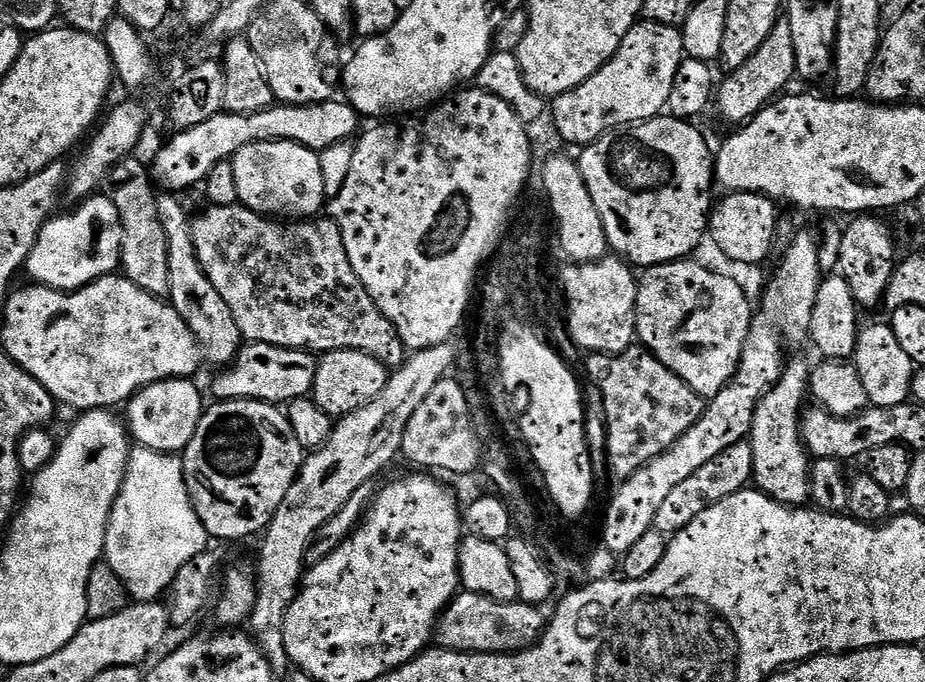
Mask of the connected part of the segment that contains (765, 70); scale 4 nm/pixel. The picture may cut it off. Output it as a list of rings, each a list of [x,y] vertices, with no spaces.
[[[782,18],[774,26],[774,30],[770,30],[770,38],[766,38],[766,42],[758,46],[758,54],[754,54],[754,58],[750,58],[746,66],[728,72],[725,80],[723,77],[718,88],[720,112],[732,126],[743,126],[777,99],[787,89],[784,87],[792,79],[796,80],[797,76],[794,37],[787,19]]]

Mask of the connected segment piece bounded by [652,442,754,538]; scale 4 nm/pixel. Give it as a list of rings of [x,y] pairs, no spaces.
[[[741,442],[730,446],[730,450],[722,450],[718,458],[710,458],[702,470],[694,470],[690,478],[685,478],[679,486],[674,486],[670,490],[670,495],[662,501],[662,506],[658,506],[658,514],[654,514],[653,529],[661,532],[669,538],[677,536],[702,510],[710,510],[722,498],[730,498],[730,494],[738,494],[745,491],[753,483],[752,471],[754,470],[754,454],[752,453],[751,443]]]

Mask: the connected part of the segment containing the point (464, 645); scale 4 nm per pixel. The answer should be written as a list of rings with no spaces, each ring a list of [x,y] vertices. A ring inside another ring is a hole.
[[[461,590],[441,612],[434,640],[446,652],[524,652],[544,635],[546,615],[543,611],[543,607],[525,604],[520,599],[502,602]]]

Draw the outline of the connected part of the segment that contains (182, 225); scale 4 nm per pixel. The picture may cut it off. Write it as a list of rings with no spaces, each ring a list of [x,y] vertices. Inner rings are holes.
[[[172,194],[157,195],[158,218],[162,218],[162,230],[166,230],[166,254],[170,254],[170,290],[167,299],[182,322],[190,326],[190,334],[198,342],[203,359],[216,366],[227,366],[236,359],[242,347],[242,337],[238,330],[238,322],[230,314],[230,306],[222,299],[222,294],[214,290],[210,278],[202,270],[198,262],[198,254],[194,254],[192,223],[190,215],[184,209],[183,199]]]

